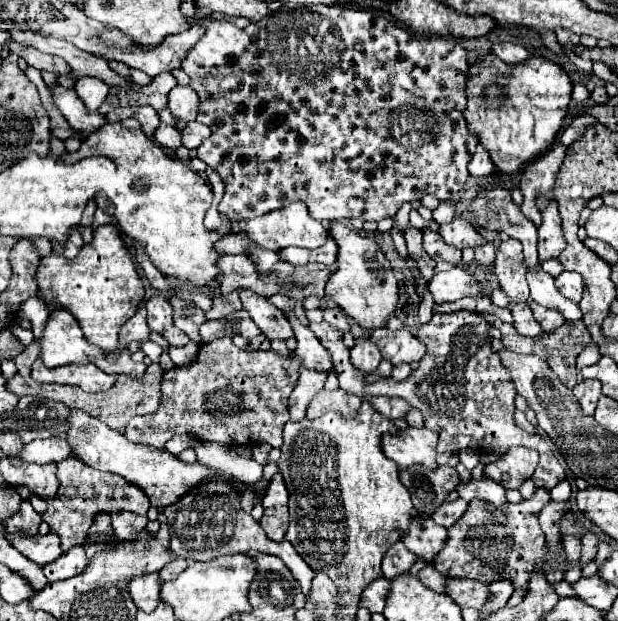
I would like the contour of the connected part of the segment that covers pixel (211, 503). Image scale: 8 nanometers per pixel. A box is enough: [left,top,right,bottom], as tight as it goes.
[163,477,315,595]

